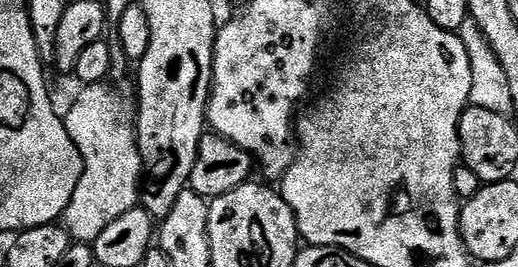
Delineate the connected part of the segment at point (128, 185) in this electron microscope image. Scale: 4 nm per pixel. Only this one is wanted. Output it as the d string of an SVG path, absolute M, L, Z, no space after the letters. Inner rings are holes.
M107 84L89 85L81 88L76 102L68 109L68 117L63 118L68 134L84 160L84 174L78 179L78 187L70 199L62 221L73 242L95 243L98 235L126 211L137 208L138 182L141 170L128 169L132 157L137 156L136 135L130 120L130 109L116 98Z

